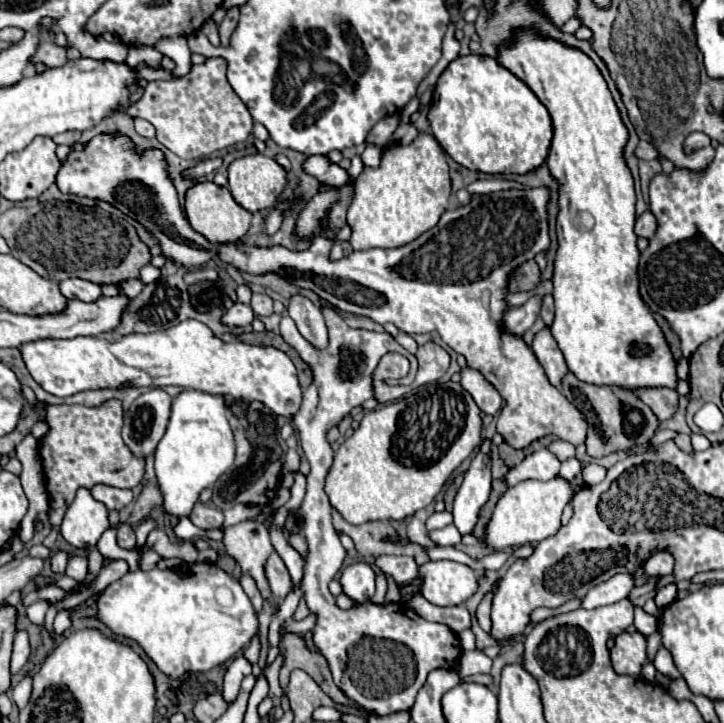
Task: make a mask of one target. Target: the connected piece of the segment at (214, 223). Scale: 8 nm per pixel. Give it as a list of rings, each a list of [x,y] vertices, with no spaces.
[[[198,182],[192,188],[188,188],[184,210],[186,210],[190,226],[212,242],[240,240],[248,232],[250,220],[252,220],[252,214],[248,210],[244,210],[240,204],[236,204],[230,190],[224,186],[218,186],[214,182]]]

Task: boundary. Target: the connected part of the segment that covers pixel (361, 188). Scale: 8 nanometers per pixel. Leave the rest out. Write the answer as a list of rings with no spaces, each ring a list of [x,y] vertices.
[[[418,134],[418,138],[408,146],[388,146],[382,154],[380,168],[364,168],[354,182],[354,188],[354,200],[348,208],[348,226],[352,228],[350,244],[354,250],[368,250],[376,246],[398,248],[410,244],[438,224],[438,218],[448,208],[448,198],[452,192],[446,154],[432,134]]]

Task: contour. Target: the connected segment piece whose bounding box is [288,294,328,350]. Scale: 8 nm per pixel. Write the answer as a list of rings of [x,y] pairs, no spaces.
[[[294,296],[288,306],[290,318],[296,322],[298,332],[318,350],[324,350],[328,346],[328,332],[324,324],[322,310],[314,306],[308,298],[304,296]]]

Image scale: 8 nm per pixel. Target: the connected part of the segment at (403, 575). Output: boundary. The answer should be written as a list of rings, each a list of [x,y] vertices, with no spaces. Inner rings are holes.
[[[378,556],[374,562],[386,576],[392,576],[400,584],[412,582],[414,574],[418,572],[418,566],[414,558],[410,556]],[[412,576],[412,578],[410,578]]]

